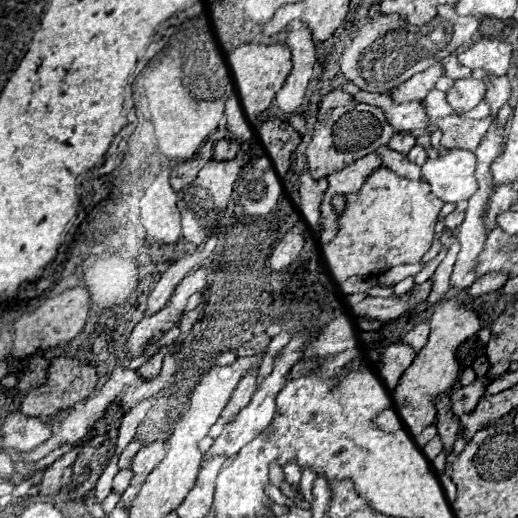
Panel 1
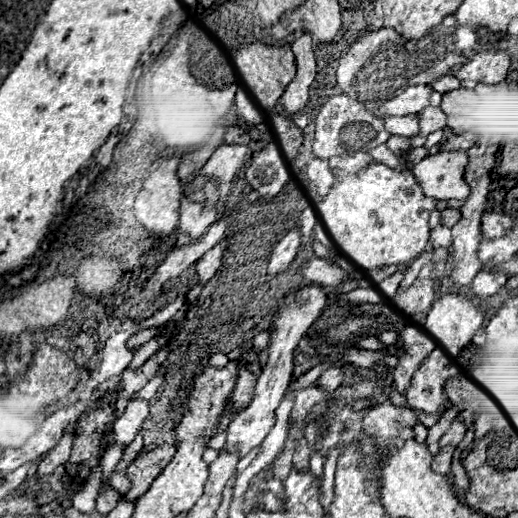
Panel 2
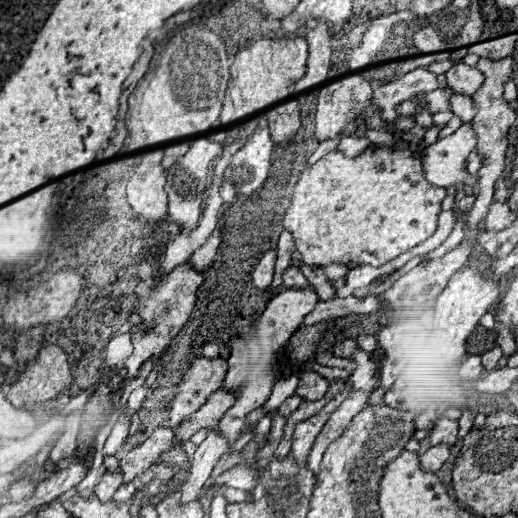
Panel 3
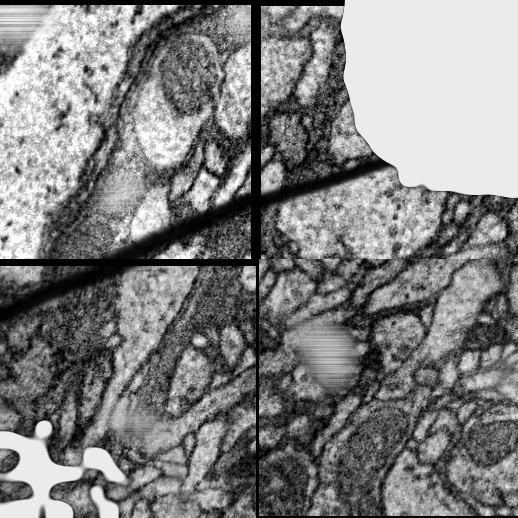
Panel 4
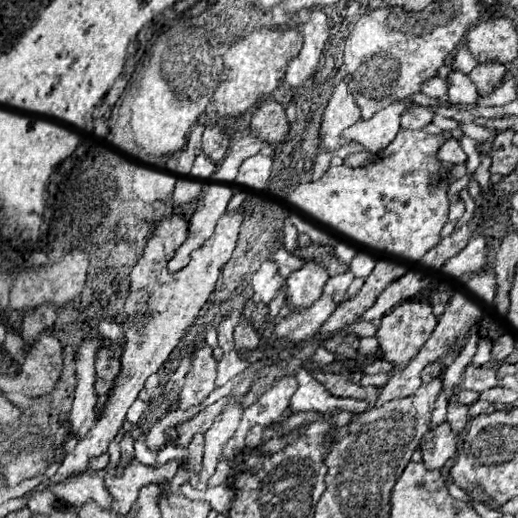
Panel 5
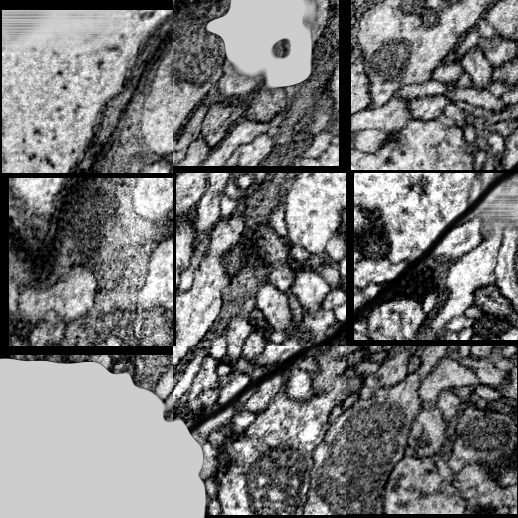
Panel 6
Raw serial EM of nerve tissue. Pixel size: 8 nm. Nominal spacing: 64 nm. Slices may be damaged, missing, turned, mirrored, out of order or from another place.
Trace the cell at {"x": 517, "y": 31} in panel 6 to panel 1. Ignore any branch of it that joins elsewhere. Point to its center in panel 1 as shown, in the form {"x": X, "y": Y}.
{"x": 493, "y": 56}

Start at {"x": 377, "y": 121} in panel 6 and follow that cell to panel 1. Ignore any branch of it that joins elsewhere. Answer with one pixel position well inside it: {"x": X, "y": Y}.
{"x": 418, "y": 87}

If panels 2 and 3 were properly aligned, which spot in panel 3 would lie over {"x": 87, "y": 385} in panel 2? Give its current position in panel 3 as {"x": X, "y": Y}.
{"x": 92, "y": 384}

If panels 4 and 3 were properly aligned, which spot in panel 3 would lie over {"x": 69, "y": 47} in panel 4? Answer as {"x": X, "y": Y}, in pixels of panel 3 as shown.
{"x": 78, "y": 43}

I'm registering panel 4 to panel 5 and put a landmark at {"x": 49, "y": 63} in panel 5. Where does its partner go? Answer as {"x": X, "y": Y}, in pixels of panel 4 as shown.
{"x": 50, "y": 64}

